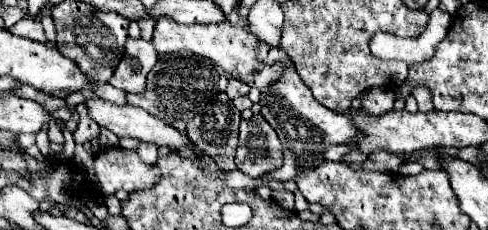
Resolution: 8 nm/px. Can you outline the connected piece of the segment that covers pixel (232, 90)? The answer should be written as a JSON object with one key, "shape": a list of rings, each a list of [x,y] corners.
{"shape":[[[229,78],[229,86],[227,86],[227,96],[233,100],[237,96],[247,96],[249,94],[249,86],[237,78]]]}

